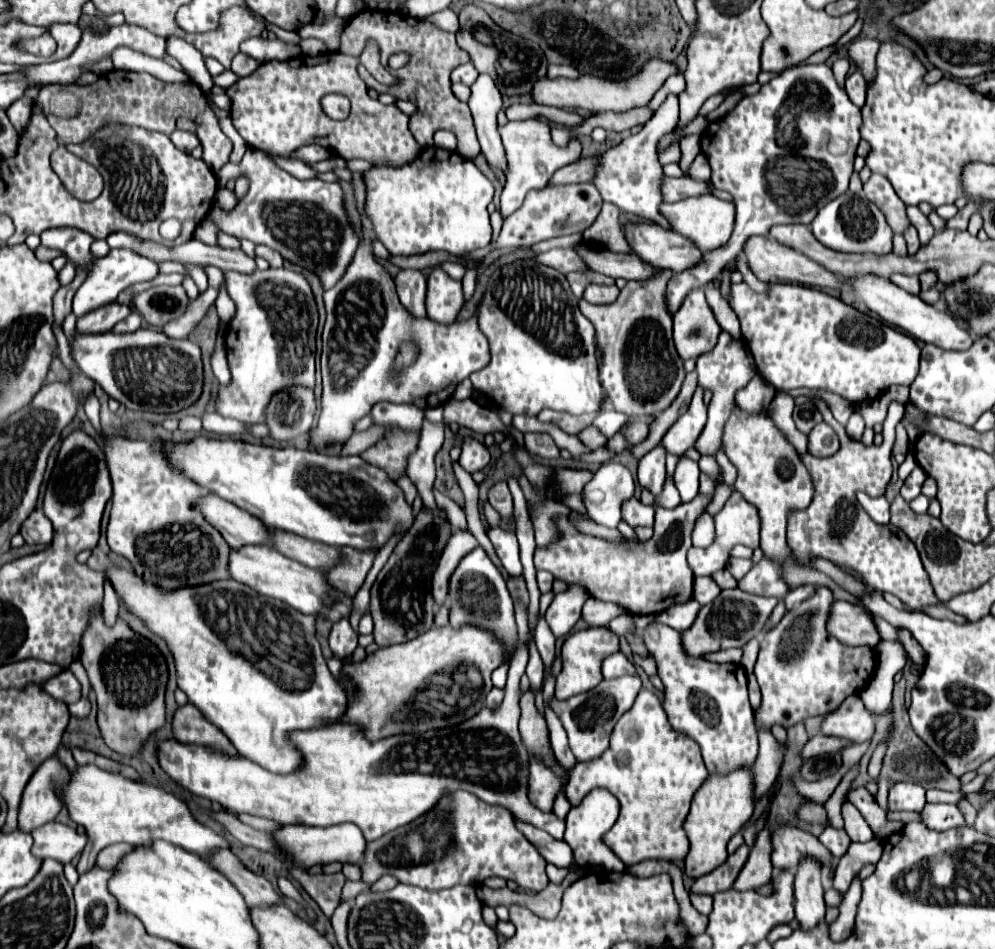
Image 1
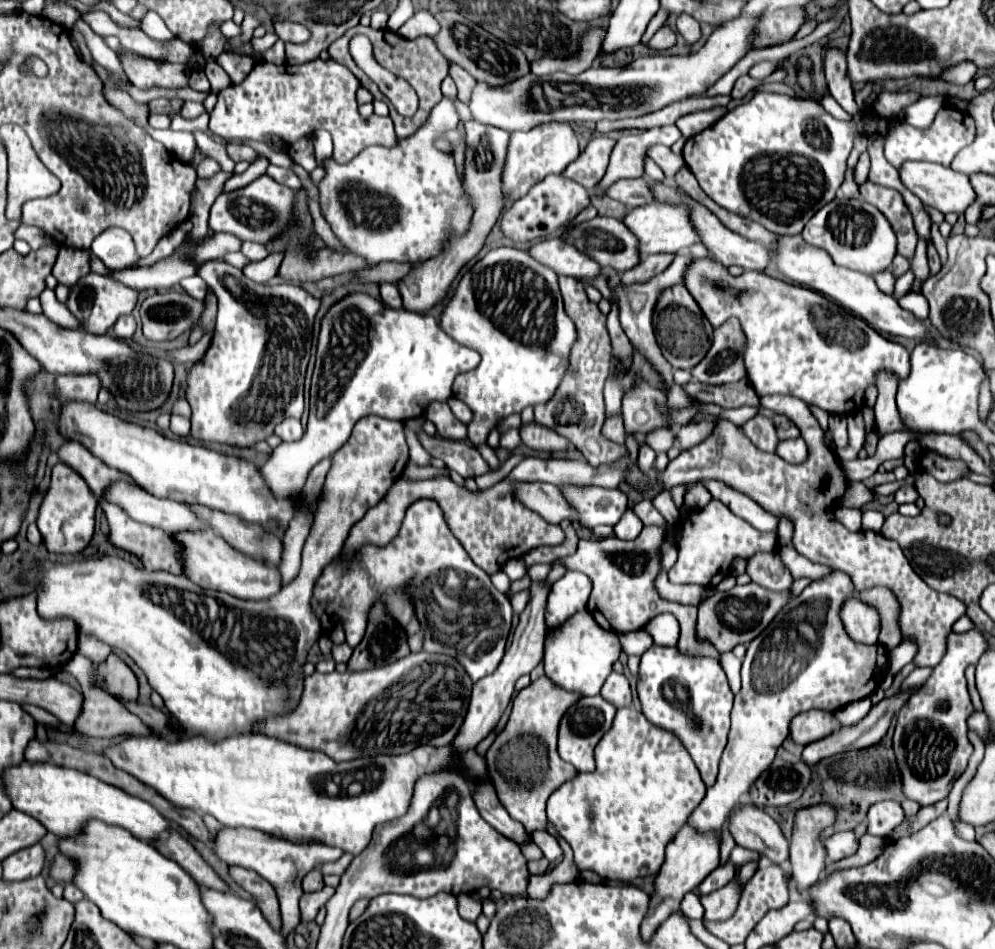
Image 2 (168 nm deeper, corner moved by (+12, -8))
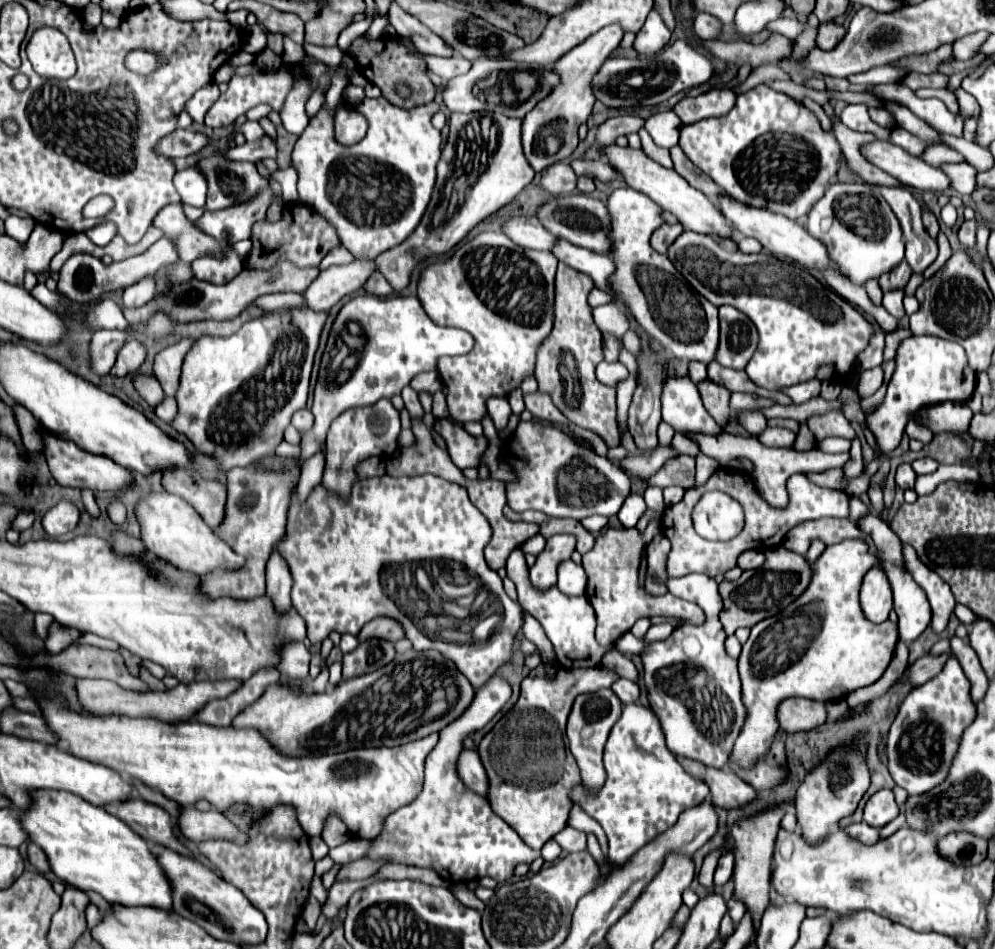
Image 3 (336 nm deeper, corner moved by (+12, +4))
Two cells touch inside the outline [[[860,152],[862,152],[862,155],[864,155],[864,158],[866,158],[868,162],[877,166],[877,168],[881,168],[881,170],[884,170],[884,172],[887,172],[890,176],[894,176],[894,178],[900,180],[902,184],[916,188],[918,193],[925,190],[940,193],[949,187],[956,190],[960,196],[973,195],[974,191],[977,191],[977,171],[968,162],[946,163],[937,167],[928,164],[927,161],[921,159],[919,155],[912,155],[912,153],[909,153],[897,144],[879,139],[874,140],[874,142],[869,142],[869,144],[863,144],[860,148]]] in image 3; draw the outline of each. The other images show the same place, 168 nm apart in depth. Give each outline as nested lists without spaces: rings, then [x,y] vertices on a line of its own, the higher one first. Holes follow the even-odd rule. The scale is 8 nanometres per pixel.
[[[879,139],[863,144],[860,152],[868,162],[881,168],[902,184],[921,191],[941,192],[951,187],[947,173],[935,165],[930,165],[919,155],[912,155],[897,144]]]
[[[968,162],[946,163],[939,167],[947,173],[948,179],[951,179],[951,188],[956,190],[960,196],[973,195],[974,191],[977,191],[977,171]]]

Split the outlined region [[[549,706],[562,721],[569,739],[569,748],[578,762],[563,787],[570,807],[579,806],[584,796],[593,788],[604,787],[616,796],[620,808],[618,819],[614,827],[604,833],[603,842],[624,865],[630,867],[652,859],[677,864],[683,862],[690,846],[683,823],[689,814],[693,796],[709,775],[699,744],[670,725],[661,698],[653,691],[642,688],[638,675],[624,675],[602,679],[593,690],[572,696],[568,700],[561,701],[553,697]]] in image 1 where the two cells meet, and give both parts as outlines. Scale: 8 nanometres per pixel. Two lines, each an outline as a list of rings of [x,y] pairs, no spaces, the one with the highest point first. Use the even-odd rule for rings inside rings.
[[[624,675],[619,678],[602,679],[593,690],[572,696],[568,700],[551,698],[549,706],[562,721],[569,739],[569,748],[576,756],[577,762],[594,760],[608,749],[614,725],[634,705],[634,699],[641,688],[642,681],[638,675]]]
[[[641,688],[634,705],[614,725],[608,749],[594,760],[578,762],[571,770],[571,777],[563,791],[570,807],[579,806],[584,796],[597,787],[604,787],[616,796],[620,806],[619,816],[614,827],[604,833],[603,842],[627,867],[652,859],[680,864],[688,855],[690,846],[683,823],[689,814],[693,796],[708,778],[699,744],[670,725],[661,698],[656,693]]]

